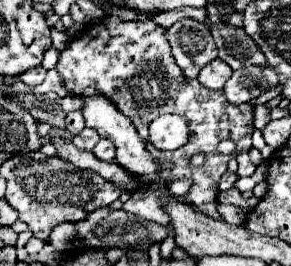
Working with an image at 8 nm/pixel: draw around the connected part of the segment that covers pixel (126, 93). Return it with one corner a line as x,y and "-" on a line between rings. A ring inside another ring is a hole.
105,16
99,24
85,24
69,42
69,46
61,52
61,60
57,62
57,72
63,78
65,88
75,94
75,96
97,96
103,94
105,98
109,98
117,110
121,110
137,128
141,138
147,138
147,126
161,114
181,114
187,116
189,128
193,132
193,142
189,142
187,146
175,150
175,152
157,152
157,148
153,148
151,144
147,144
147,150
151,150
155,156
159,156
157,160
163,162
163,166
167,170
173,170
173,178
181,180
181,178
191,178
195,184
189,190
189,194
185,196
187,202
191,202
193,206
197,206
203,214
211,216
215,220
222,220
221,214
217,212
217,192
215,192
215,184
219,182
219,178
227,172
227,162
235,156
223,156
217,152
217,144
221,140
233,140
237,144
237,150
245,150
251,148
251,134
253,134
253,104
231,104
227,102
223,90
207,90
205,86
201,86
197,80
187,80
179,66
175,64
175,58
171,54
169,42
165,38
165,28
147,20
147,22
127,22
121,20
117,16
-
203,152
205,154
205,164
197,170
189,168
189,160
193,154

